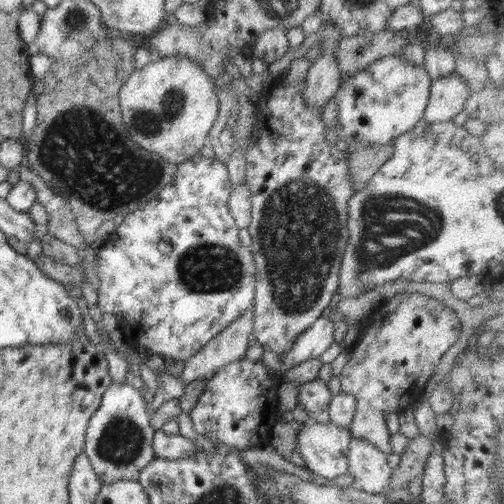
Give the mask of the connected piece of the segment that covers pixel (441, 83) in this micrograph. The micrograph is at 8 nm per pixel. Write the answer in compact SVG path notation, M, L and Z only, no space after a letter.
M455 72L431 80L430 99L423 120L429 124L453 121L459 113L464 112L470 94L465 81L462 81Z

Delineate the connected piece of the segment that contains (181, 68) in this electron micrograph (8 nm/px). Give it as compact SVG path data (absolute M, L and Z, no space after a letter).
M167 57L152 59L142 70L135 70L119 93L122 123L130 138L147 151L174 163L182 163L201 152L206 136L214 127L219 114L219 98L214 80L210 79L189 59Z

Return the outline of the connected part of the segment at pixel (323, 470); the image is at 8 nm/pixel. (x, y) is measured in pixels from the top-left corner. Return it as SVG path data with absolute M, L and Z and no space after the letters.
M309 420L298 431L295 450L302 456L308 470L332 482L349 472L347 456L352 438L349 429L330 420L326 423Z

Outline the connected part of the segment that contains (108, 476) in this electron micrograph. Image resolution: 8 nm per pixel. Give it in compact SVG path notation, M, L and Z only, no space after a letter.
M125 380L118 384L112 382L106 389L106 392L102 395L100 406L90 418L85 434L85 447L83 448L102 484L116 481L137 481L142 468L155 459L152 444L156 430L150 426L150 418L151 408L144 401L142 393L126 383Z

